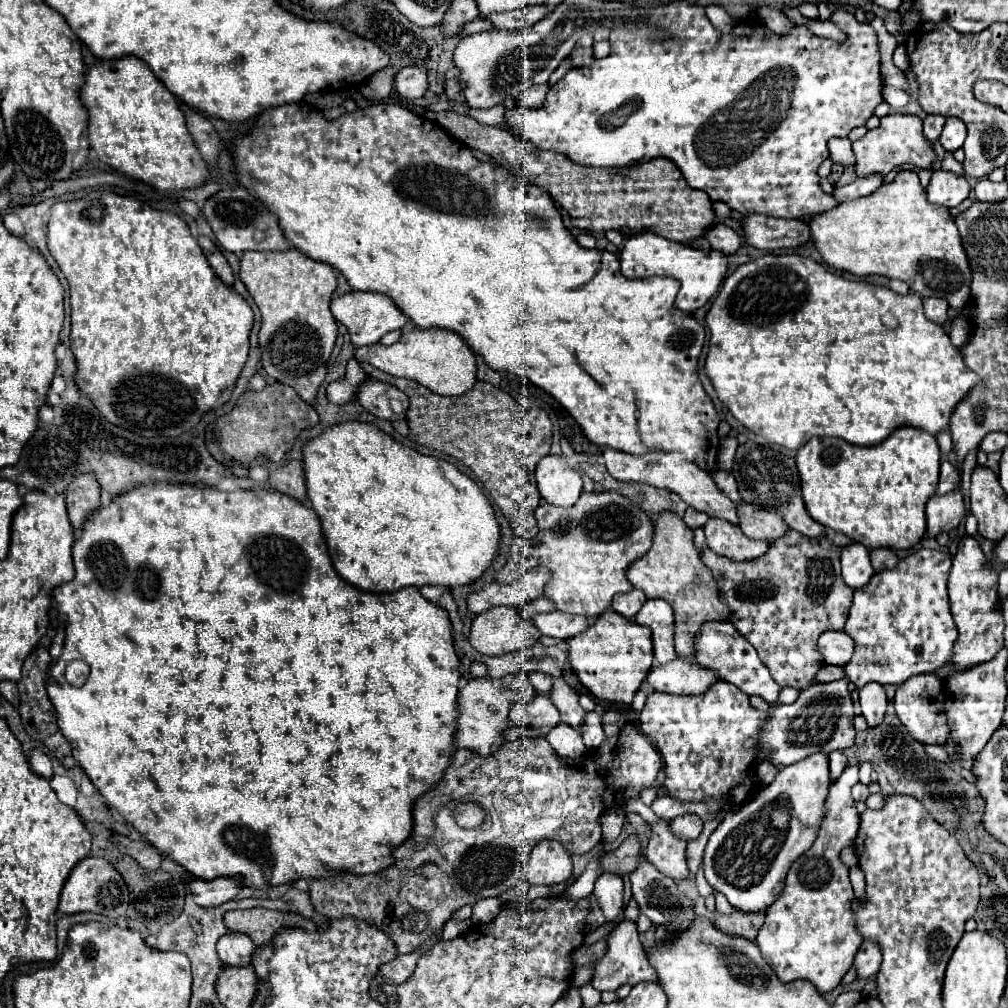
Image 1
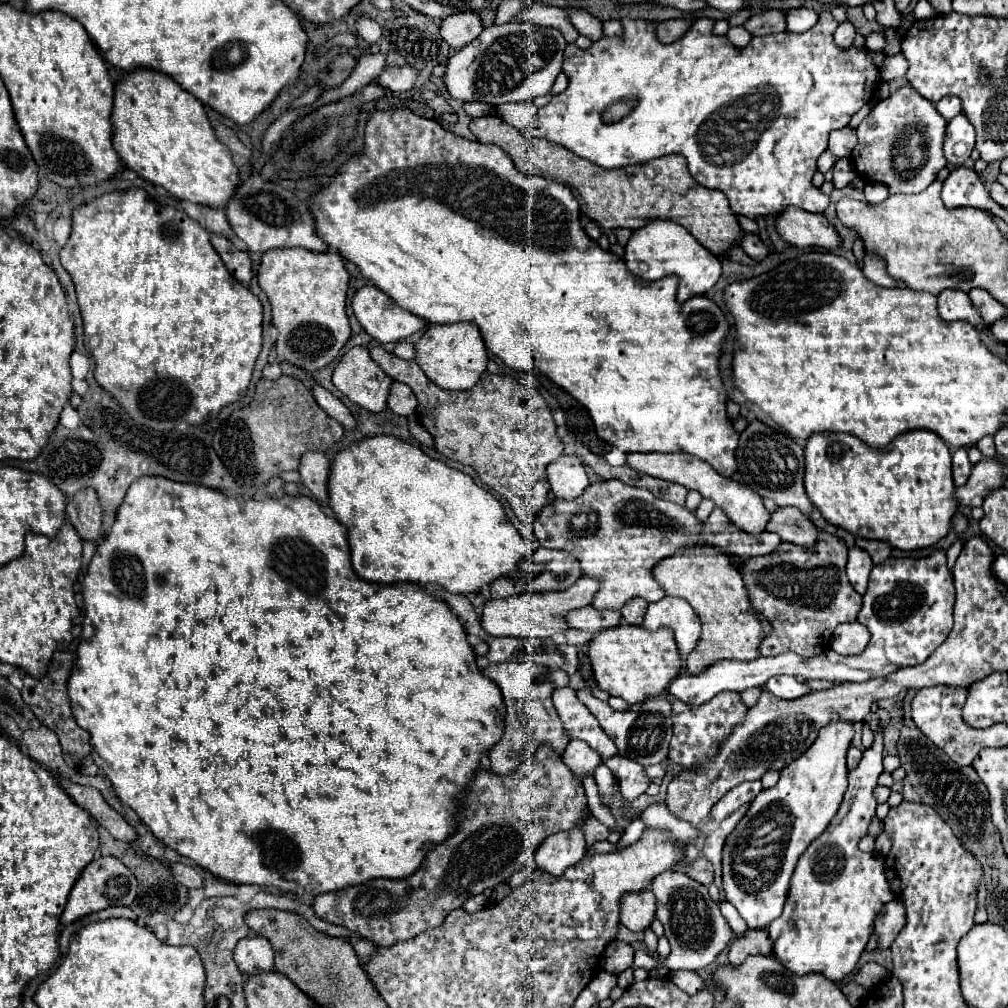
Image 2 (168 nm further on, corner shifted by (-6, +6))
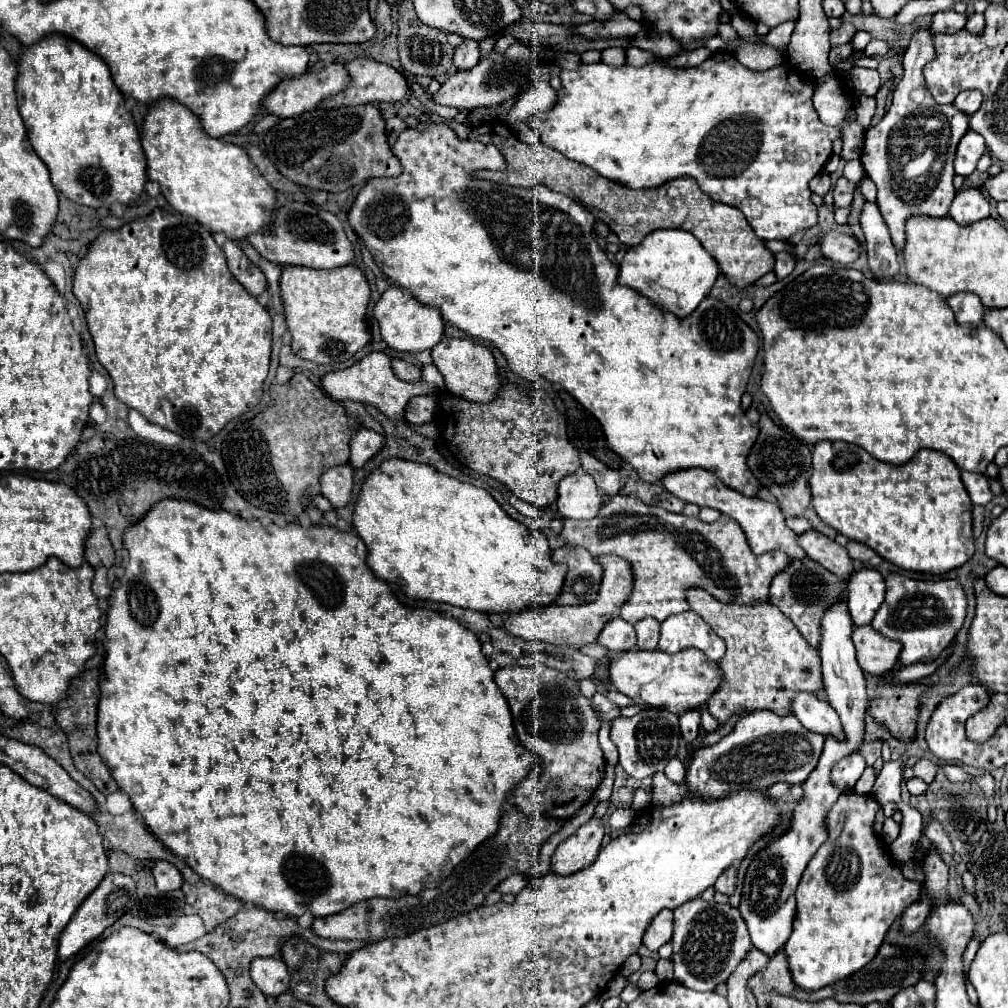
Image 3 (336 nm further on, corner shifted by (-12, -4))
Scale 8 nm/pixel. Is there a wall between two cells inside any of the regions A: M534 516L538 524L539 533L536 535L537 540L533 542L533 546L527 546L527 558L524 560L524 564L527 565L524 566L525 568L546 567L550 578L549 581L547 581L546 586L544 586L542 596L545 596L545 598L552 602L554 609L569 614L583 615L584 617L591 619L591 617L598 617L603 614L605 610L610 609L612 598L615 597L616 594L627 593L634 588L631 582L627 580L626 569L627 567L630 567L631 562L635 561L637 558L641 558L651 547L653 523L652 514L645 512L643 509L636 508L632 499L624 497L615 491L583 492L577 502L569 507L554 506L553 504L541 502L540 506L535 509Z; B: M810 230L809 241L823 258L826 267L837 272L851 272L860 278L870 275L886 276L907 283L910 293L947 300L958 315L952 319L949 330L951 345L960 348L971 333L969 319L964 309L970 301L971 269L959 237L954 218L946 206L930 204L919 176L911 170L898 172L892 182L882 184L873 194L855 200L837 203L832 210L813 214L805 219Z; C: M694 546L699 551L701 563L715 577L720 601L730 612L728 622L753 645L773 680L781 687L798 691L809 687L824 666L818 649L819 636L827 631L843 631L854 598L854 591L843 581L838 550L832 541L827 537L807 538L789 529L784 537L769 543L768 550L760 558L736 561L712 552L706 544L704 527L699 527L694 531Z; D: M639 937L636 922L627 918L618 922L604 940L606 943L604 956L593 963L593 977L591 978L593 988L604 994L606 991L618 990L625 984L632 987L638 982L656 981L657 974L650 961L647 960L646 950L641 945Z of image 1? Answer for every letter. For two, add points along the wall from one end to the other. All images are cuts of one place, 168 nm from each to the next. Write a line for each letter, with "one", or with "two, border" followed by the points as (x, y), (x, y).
A: one
B: one
C: one
D: one

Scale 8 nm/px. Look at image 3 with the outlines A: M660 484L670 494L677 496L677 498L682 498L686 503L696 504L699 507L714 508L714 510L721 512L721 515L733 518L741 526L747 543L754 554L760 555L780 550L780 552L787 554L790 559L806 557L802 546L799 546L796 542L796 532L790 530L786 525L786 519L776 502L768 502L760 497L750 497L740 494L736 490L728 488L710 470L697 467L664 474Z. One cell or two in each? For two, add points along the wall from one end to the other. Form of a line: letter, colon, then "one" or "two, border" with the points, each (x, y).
A: one

